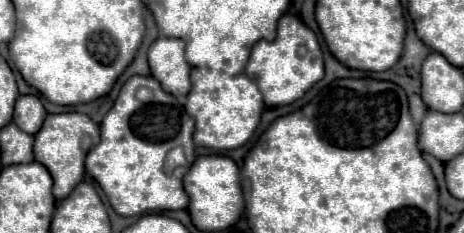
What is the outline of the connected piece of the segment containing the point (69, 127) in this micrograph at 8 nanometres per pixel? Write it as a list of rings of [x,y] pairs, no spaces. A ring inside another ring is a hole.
[[[68,112],[68,114],[48,114],[42,128],[34,134],[34,160],[44,164],[54,180],[54,198],[66,198],[72,188],[84,176],[84,158],[90,146],[98,144],[98,126],[82,114]]]

